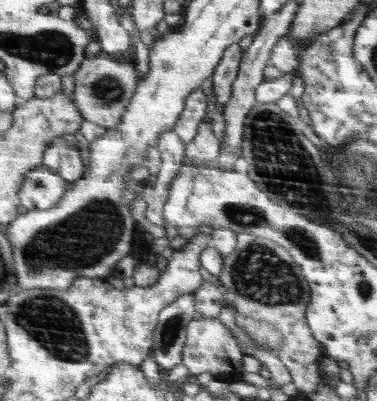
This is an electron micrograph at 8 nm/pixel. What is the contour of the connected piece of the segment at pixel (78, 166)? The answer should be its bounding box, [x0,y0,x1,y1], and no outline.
[45,138,85,181]

